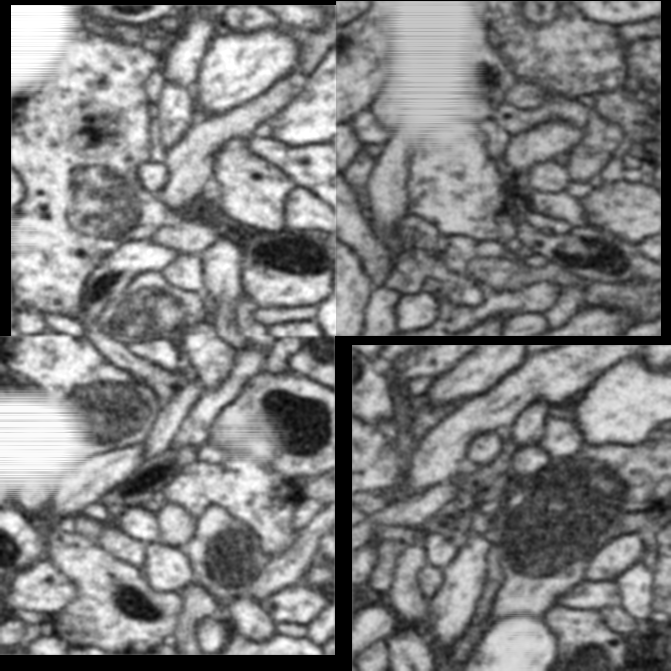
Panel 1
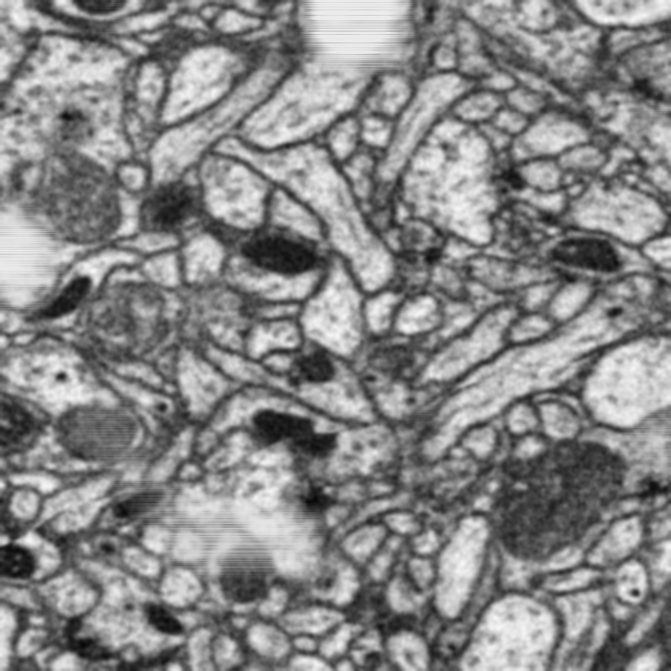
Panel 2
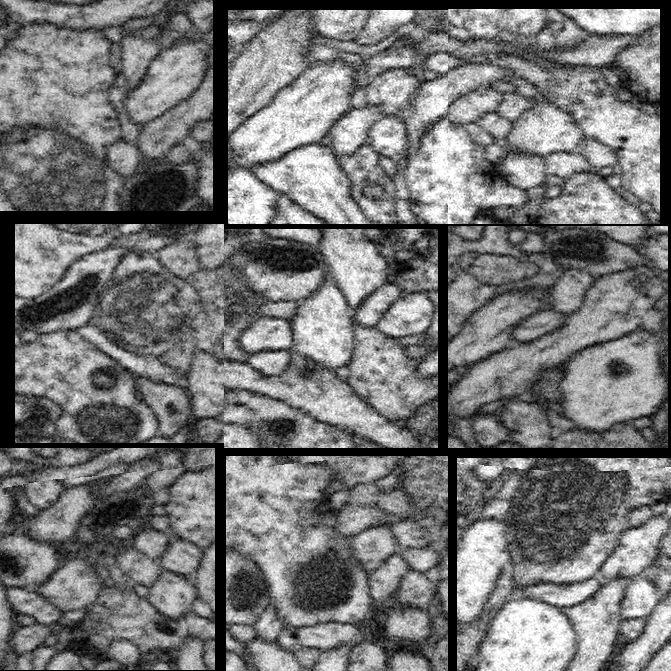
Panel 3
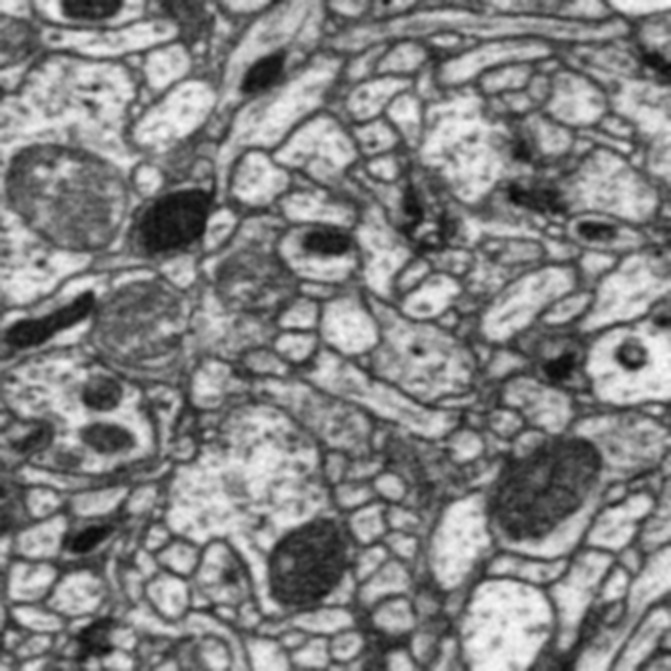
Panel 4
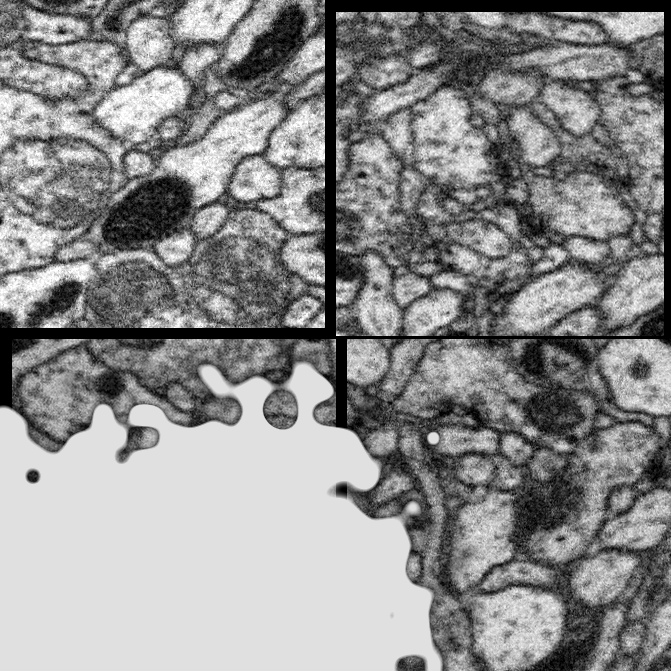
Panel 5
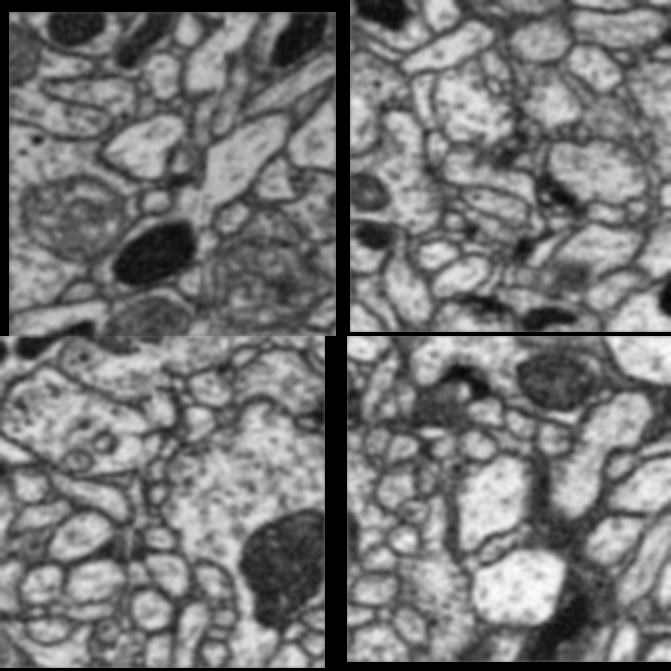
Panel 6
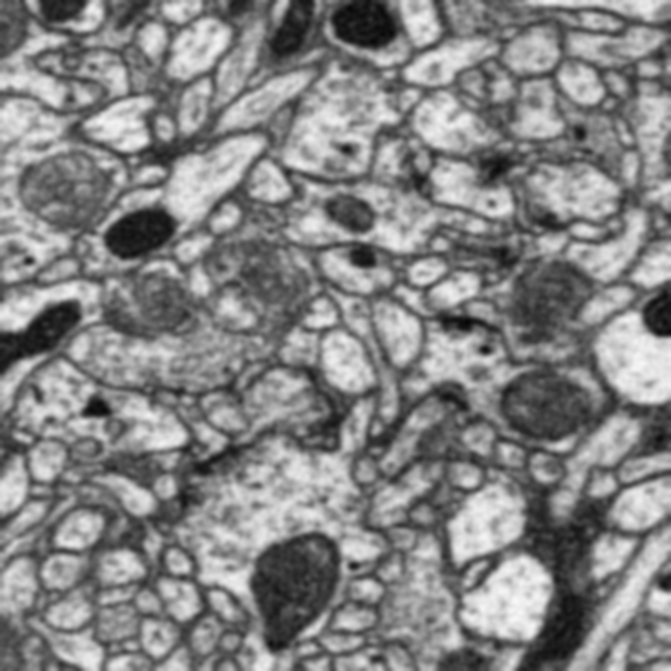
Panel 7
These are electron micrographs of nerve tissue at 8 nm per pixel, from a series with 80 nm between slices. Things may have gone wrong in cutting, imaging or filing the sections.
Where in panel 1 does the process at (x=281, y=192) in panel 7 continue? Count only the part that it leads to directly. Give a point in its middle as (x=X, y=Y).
(x=254, y=192)

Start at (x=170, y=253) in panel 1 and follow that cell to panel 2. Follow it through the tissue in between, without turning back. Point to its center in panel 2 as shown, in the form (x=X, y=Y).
(x=77, y=287)

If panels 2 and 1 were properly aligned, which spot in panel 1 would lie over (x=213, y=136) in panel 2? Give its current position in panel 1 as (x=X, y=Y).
(x=235, y=137)

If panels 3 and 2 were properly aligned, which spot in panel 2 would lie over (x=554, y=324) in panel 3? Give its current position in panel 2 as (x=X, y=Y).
(x=559, y=325)

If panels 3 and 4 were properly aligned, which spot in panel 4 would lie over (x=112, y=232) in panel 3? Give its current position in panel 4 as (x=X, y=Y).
(x=110, y=247)

